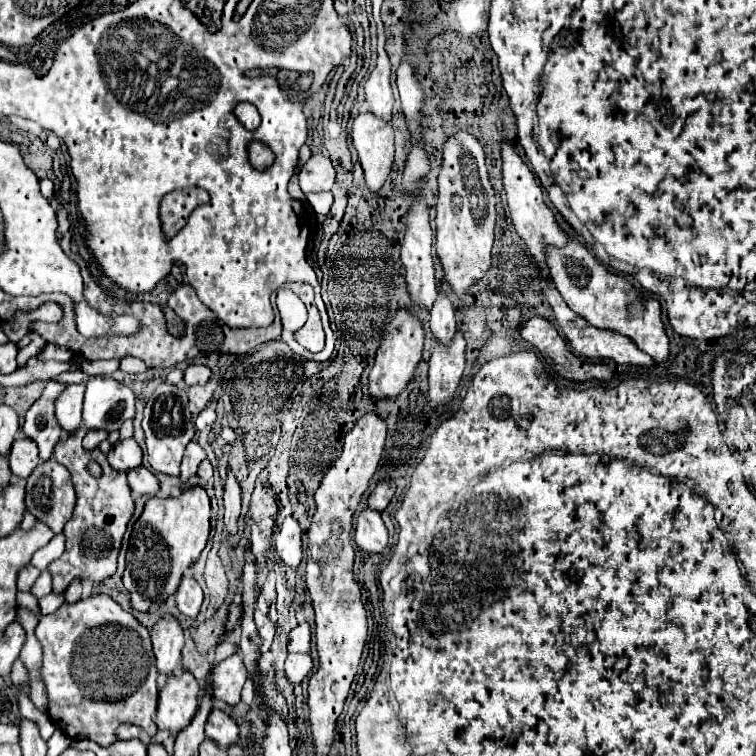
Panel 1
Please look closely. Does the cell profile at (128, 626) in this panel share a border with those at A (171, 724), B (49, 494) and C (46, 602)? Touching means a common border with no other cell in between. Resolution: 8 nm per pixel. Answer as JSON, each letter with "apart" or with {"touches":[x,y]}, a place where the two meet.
{"A":{"touches":[155,711]},"B":"apart","C":{"touches":[53,611]}}

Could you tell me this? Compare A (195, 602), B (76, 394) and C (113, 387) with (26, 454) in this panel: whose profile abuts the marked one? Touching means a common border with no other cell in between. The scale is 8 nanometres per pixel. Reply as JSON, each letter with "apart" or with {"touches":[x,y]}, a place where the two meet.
{"A":"apart","B":"apart","C":"apart"}

